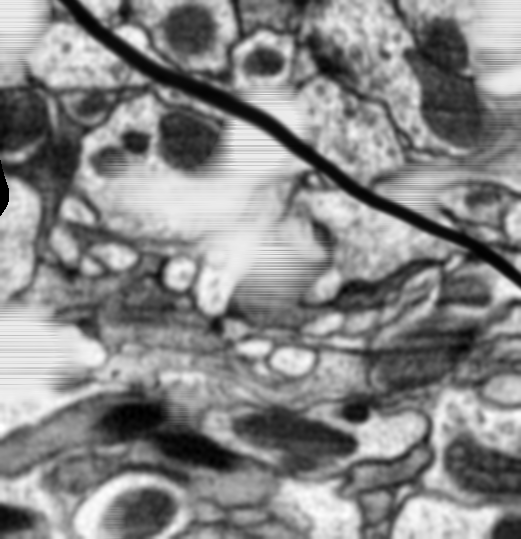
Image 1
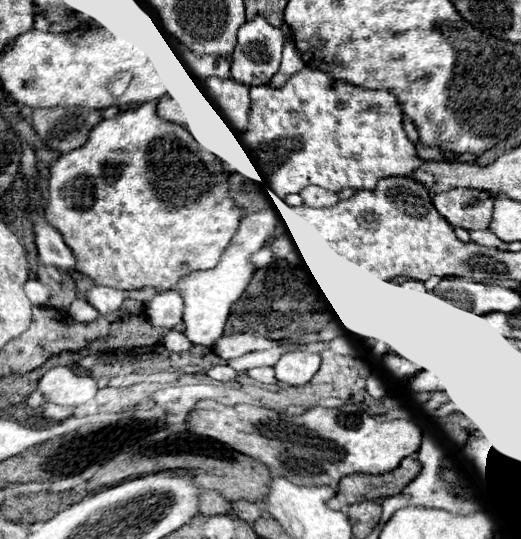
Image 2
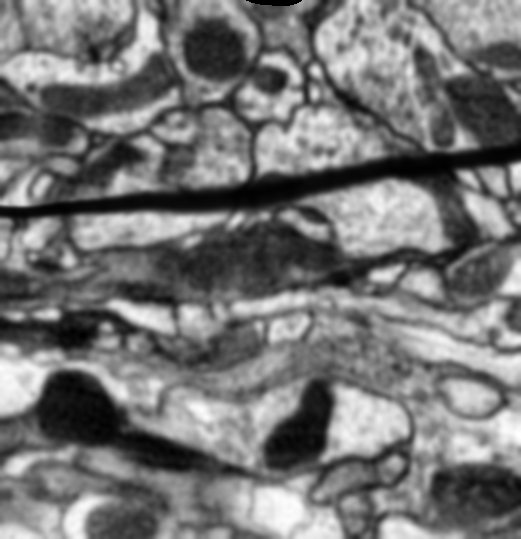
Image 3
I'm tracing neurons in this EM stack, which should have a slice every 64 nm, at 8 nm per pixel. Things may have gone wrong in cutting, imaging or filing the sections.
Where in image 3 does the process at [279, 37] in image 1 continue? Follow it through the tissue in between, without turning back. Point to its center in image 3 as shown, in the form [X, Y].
[275, 88]

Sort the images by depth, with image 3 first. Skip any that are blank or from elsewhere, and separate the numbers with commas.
3, 2, 1

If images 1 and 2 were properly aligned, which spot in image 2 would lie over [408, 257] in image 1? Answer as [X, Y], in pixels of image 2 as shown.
[394, 271]

